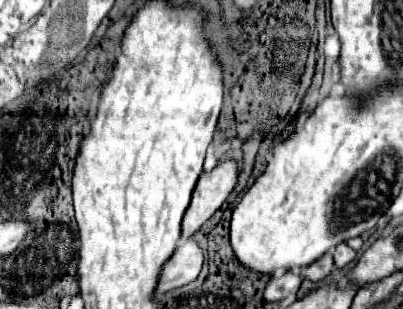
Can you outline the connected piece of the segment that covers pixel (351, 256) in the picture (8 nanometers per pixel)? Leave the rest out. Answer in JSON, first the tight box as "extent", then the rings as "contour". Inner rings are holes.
{"extent":[334,242,356,268],"contour":[[[344,242],[338,244],[338,248],[334,250],[334,264],[336,264],[338,268],[344,268],[344,266],[352,264],[354,260],[356,260],[356,252],[354,252],[350,246],[346,246]]]}

